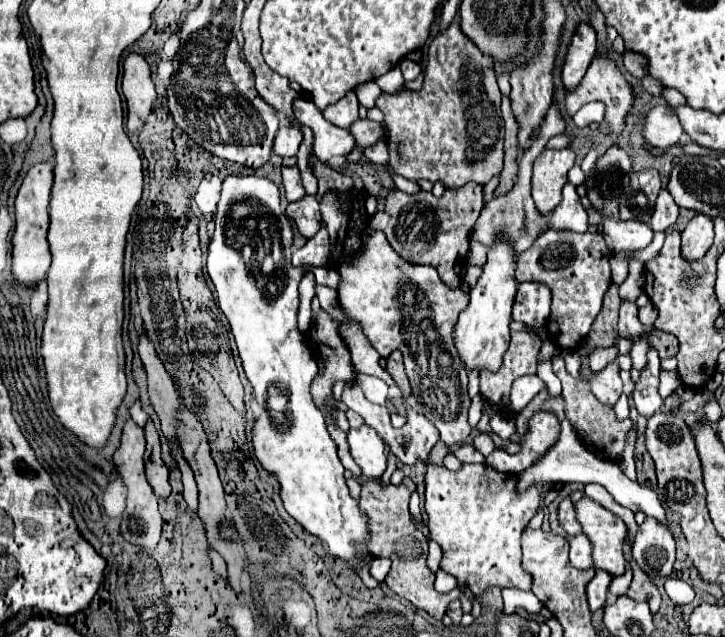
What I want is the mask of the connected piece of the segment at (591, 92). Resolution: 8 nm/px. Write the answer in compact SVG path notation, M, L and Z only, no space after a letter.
M596 52L594 60L592 60L586 76L578 84L578 88L566 96L566 114L574 116L586 102L602 102L606 106L604 124L616 138L620 138L624 132L624 126L626 126L626 118L634 106L634 92L632 92L632 84L628 82L628 78L622 74L622 70L616 66L616 62L608 54Z

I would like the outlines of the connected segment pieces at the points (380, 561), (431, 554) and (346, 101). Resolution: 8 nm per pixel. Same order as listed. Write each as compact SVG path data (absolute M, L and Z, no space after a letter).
M374 558L374 562L370 564L370 576L376 578L378 582L384 582L388 570L390 570L390 562L388 562L388 558Z
M430 542L430 550L428 550L428 566L436 572L440 568L440 560L442 560L442 550L436 542Z
M350 92L340 102L328 106L328 110L324 110L324 118L328 122L332 122L334 126L338 126L338 128L350 128L358 120L358 100L356 100L356 94Z

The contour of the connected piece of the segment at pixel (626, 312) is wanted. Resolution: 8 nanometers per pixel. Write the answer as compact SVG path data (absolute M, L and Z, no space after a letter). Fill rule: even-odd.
M622 302L620 306L620 322L618 322L618 332L622 338L632 340L638 334L645 331L651 331L654 327L642 326L638 320L638 306L630 304L630 302Z

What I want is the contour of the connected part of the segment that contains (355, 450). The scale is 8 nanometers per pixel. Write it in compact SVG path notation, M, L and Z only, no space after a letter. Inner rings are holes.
M362 426L356 430L348 430L348 444L354 462L362 468L366 478L380 478L386 470L386 446L382 438L378 438L376 430L370 426Z

